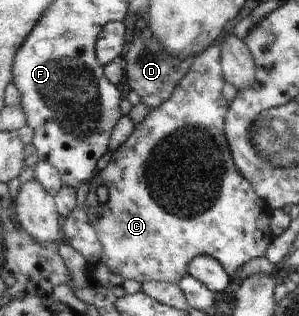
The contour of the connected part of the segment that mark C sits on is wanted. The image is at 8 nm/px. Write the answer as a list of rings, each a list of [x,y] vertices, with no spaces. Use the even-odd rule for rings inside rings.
[[[214,44],[199,55],[187,76],[176,88],[176,96],[152,109],[145,122],[140,122],[131,138],[111,155],[107,166],[88,190],[87,218],[103,244],[101,262],[123,279],[179,284],[188,274],[190,262],[207,254],[215,257],[232,279],[239,270],[257,257],[265,257],[276,234],[271,228],[274,209],[255,192],[254,185],[241,172],[234,160],[226,135],[226,116],[230,102],[223,96],[226,77],[222,69],[222,48]],[[106,186],[108,202],[101,204],[97,188]]]

